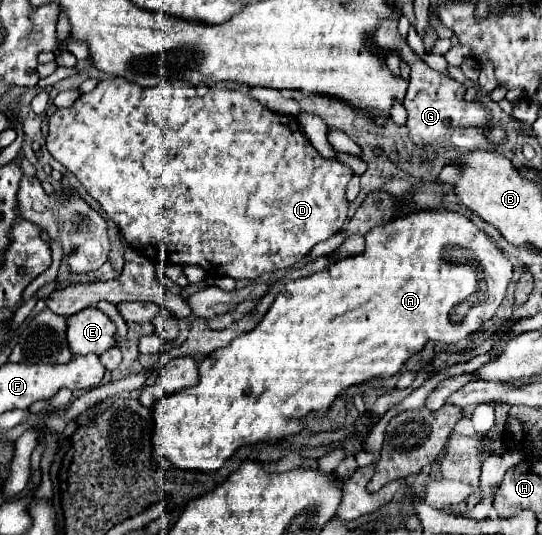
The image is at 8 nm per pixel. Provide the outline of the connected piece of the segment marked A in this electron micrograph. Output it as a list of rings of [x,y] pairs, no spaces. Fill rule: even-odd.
[[[417,211],[417,213],[409,213],[409,215],[401,215],[395,217],[389,223],[383,223],[373,227],[367,235],[365,235],[365,251],[361,255],[353,255],[353,257],[345,257],[339,261],[333,261],[325,271],[321,273],[313,273],[309,277],[297,279],[297,281],[289,281],[281,293],[277,295],[277,299],[273,301],[273,305],[269,307],[267,315],[261,319],[261,323],[249,331],[243,333],[239,337],[235,337],[227,347],[213,351],[209,357],[205,357],[199,363],[199,383],[187,389],[181,389],[173,395],[167,395],[161,398],[157,403],[157,407],[153,407],[153,420],[155,425],[155,455],[167,459],[171,465],[179,467],[179,469],[201,469],[201,471],[217,471],[223,465],[223,459],[229,459],[239,447],[243,445],[251,445],[257,441],[279,441],[287,435],[295,435],[301,431],[303,425],[293,425],[291,421],[301,421],[309,411],[325,411],[333,399],[337,395],[341,395],[347,387],[351,385],[359,385],[363,381],[369,381],[373,377],[389,377],[395,375],[403,363],[417,351],[421,351],[425,347],[427,341],[441,341],[445,345],[455,345],[461,339],[465,339],[469,333],[479,331],[479,327],[491,319],[507,291],[507,285],[511,281],[513,275],[513,267],[511,261],[503,257],[503,253],[491,243],[491,239],[479,231],[475,227],[475,223],[471,219],[467,219],[461,213],[453,213],[453,211]]]

